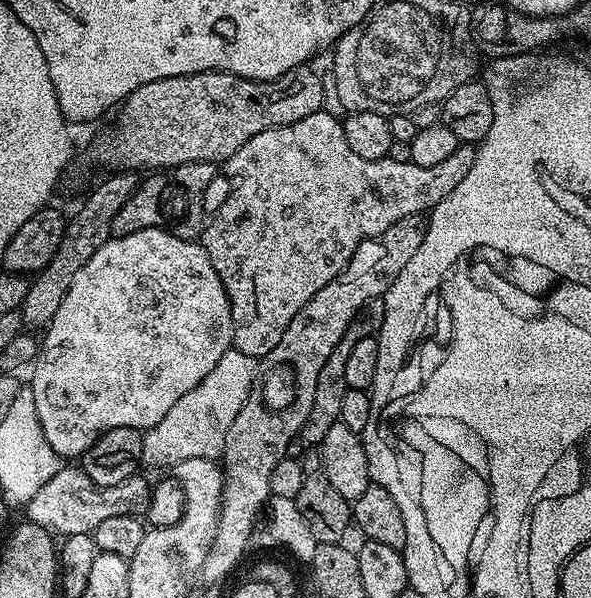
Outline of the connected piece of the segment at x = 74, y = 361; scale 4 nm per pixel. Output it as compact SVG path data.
M162 226L150 227L137 233L107 239L105 245L101 245L101 249L97 249L97 253L93 253L93 257L85 261L85 265L81 265L77 277L73 277L73 285L69 285L69 293L65 293L65 301L61 301L61 309L57 309L53 321L42 332L39 356L35 358L33 370L30 372L29 403L33 408L34 418L45 433L45 441L49 441L49 445L59 454L60 460L78 460L109 429L128 427L144 432L157 425L157 421L161 421L161 417L165 417L165 413L169 413L169 409L173 409L173 405L177 405L177 401L181 401L181 397L185 397L189 389L197 389L197 385L201 385L201 381L205 381L205 376L213 370L213 365L217 365L217 361L221 361L221 357L225 357L225 353L232 350L231 306L221 285L221 277L217 277L217 269L213 269L205 249L198 242L177 237L174 230L163 230Z

